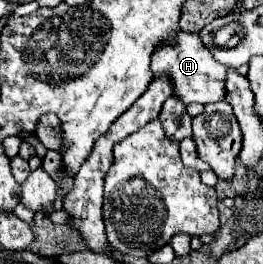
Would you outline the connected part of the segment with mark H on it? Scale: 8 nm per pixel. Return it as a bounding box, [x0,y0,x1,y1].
[150,31,228,105]

